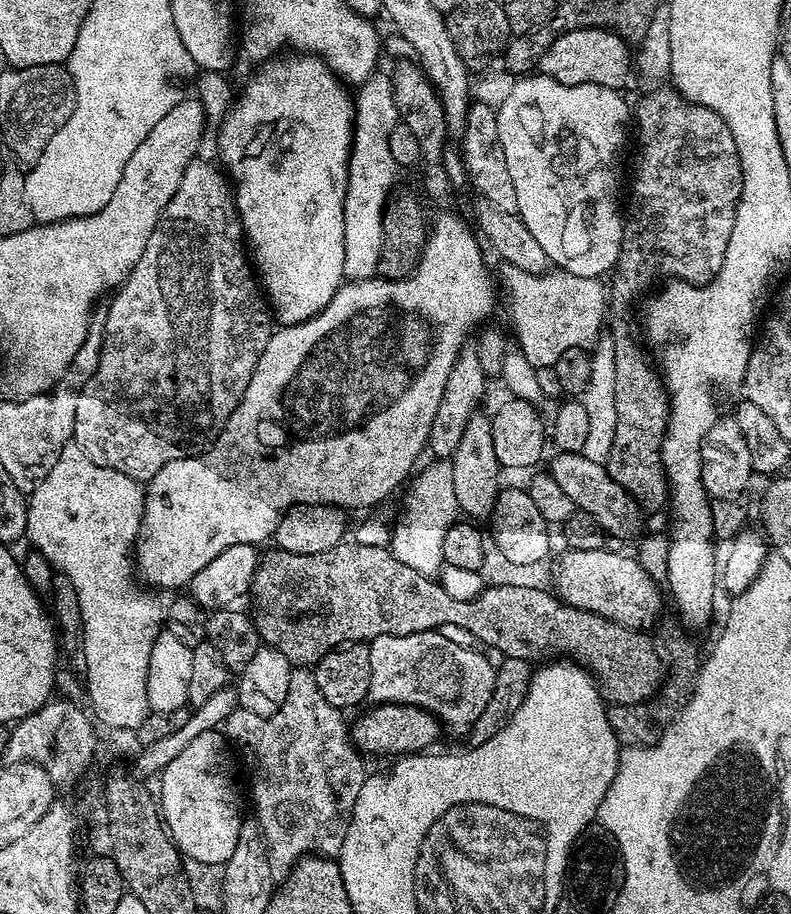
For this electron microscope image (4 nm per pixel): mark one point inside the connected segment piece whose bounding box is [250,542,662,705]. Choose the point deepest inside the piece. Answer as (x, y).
(351, 593)

